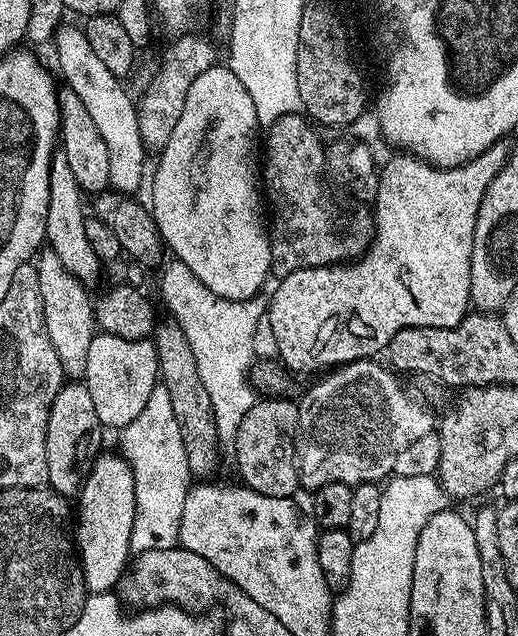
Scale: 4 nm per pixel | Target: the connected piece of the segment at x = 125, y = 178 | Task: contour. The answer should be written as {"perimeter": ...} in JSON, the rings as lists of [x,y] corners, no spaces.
{"perimeter":[[[63,24],[55,33],[52,47],[56,49],[56,61],[67,88],[83,100],[95,126],[99,128],[108,152],[108,175],[111,188],[118,193],[137,194],[144,179],[148,151],[143,147],[137,104],[122,87],[123,80],[112,73],[97,58],[83,28]]]}

